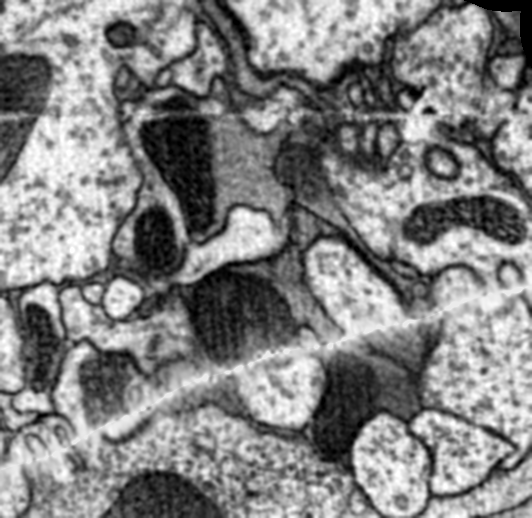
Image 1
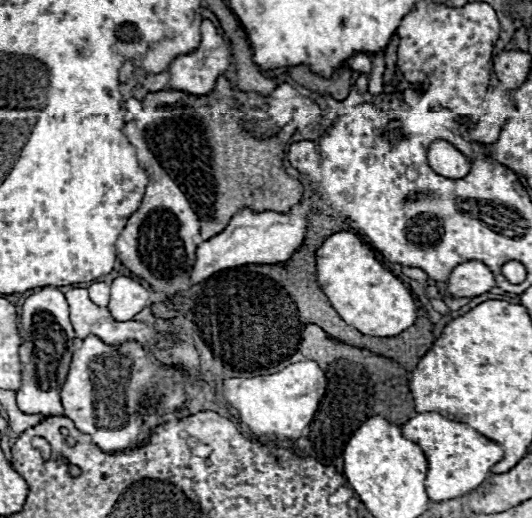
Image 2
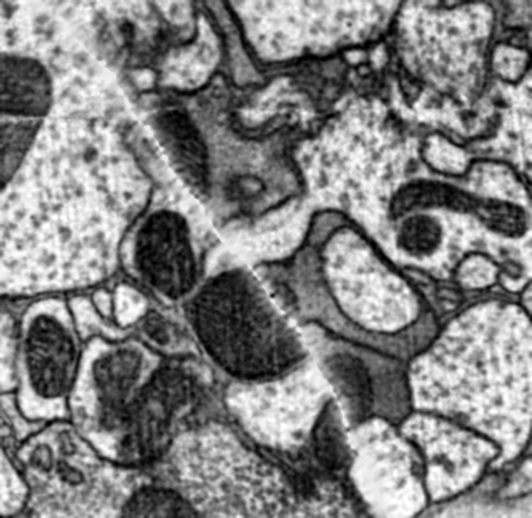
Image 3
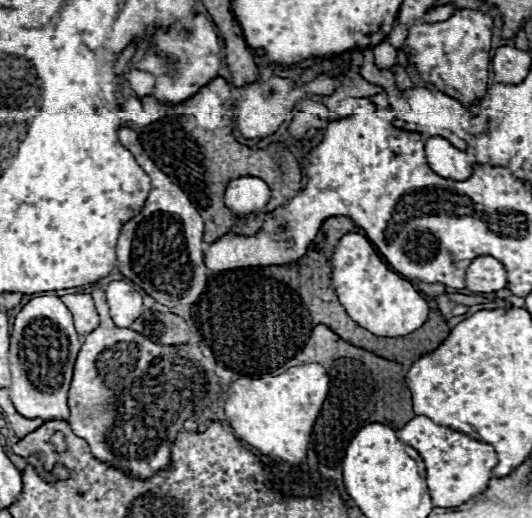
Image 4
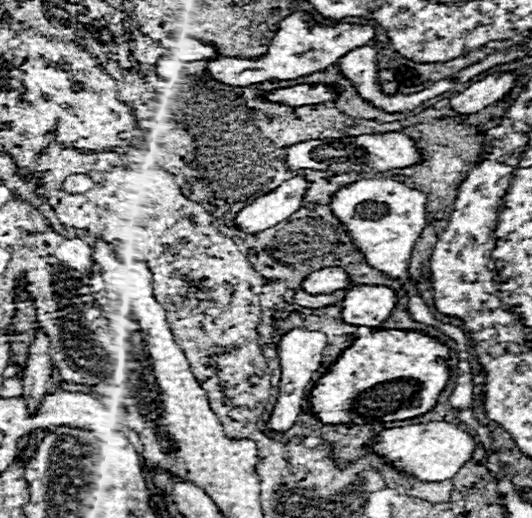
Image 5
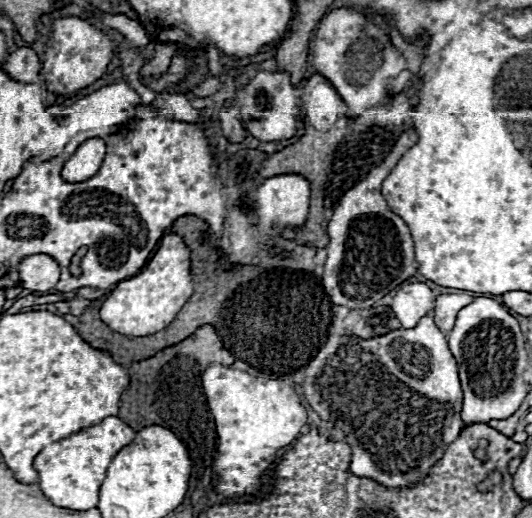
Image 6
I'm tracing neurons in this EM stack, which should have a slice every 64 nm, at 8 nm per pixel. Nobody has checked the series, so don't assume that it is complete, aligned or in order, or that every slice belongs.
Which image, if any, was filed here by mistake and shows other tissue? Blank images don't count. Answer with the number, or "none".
5

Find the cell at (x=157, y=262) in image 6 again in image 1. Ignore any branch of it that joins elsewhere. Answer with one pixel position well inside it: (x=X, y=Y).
(x=357, y=298)

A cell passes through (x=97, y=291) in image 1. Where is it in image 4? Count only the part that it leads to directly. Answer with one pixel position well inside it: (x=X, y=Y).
(x=128, y=395)

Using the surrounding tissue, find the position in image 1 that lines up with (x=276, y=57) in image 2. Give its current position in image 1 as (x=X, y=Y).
(x=271, y=58)

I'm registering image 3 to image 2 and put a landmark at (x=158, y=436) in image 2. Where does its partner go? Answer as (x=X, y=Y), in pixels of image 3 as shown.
(x=161, y=440)

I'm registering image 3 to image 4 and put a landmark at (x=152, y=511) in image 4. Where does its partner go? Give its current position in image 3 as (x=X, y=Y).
(x=155, y=515)

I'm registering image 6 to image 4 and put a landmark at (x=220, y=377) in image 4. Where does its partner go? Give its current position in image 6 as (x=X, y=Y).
(x=311, y=377)

